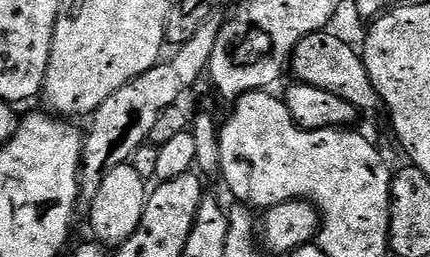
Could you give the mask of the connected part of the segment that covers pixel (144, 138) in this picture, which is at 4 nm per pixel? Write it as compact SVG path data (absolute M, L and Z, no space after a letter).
M218 17L205 19L196 29L196 37L192 37L183 47L177 48L170 60L167 58L161 65L148 69L140 77L128 81L128 85L116 89L116 93L112 93L108 101L104 101L92 112L92 118L89 120L90 132L87 130L82 140L80 195L83 200L94 198L104 177L108 177L108 173L112 173L116 165L130 162L136 149L140 149L149 140L160 113L175 106L179 102L178 98L201 75L203 78L207 74L212 49L216 49L216 37L222 24L223 20Z

